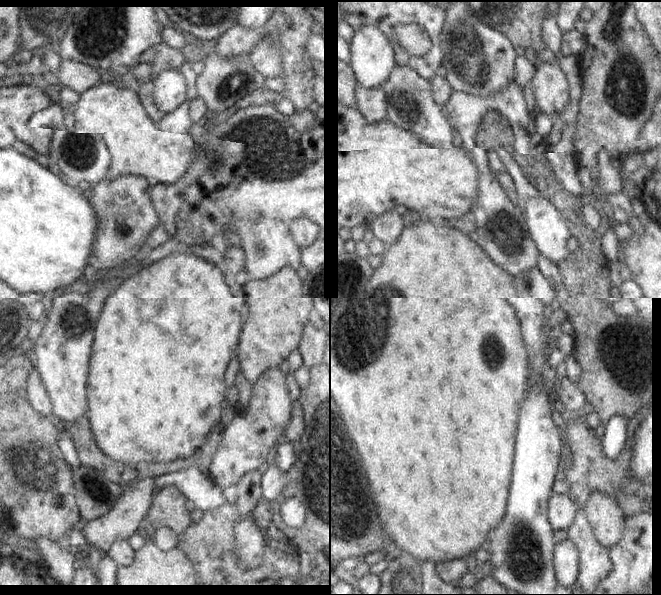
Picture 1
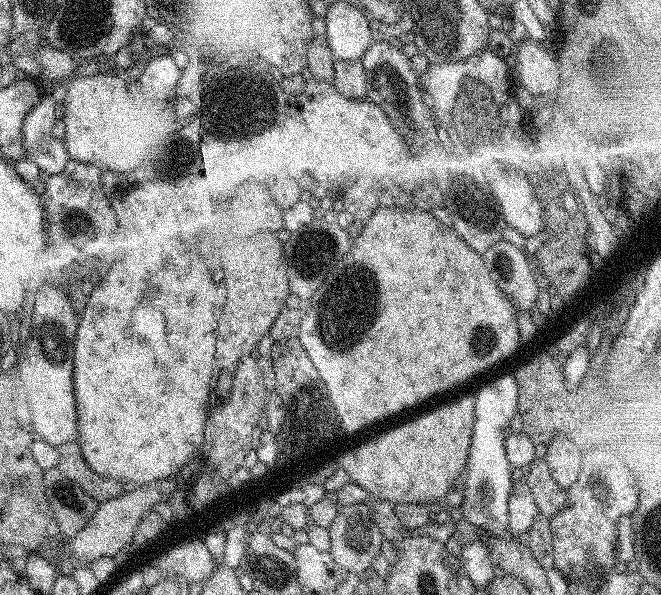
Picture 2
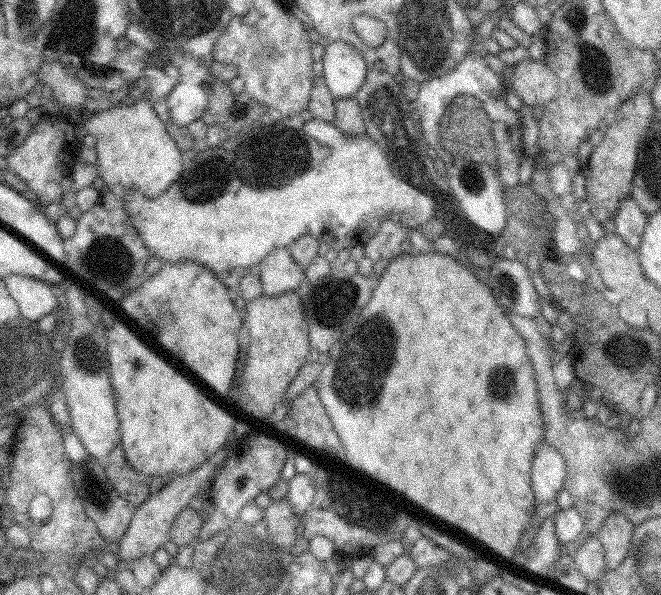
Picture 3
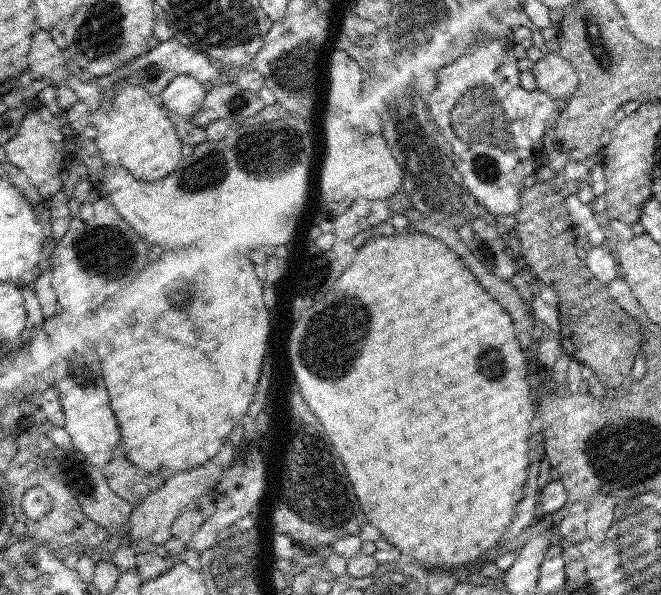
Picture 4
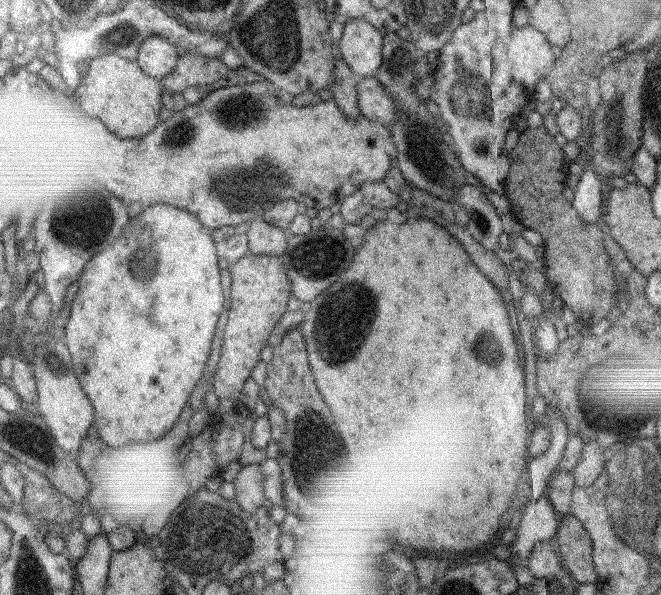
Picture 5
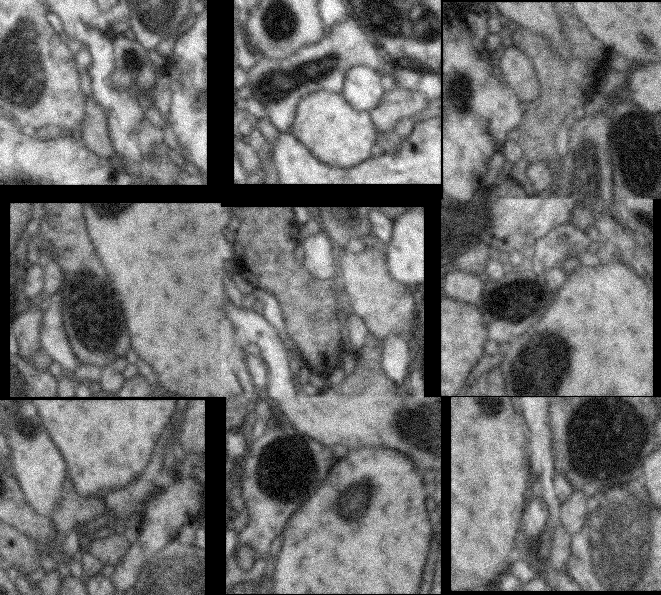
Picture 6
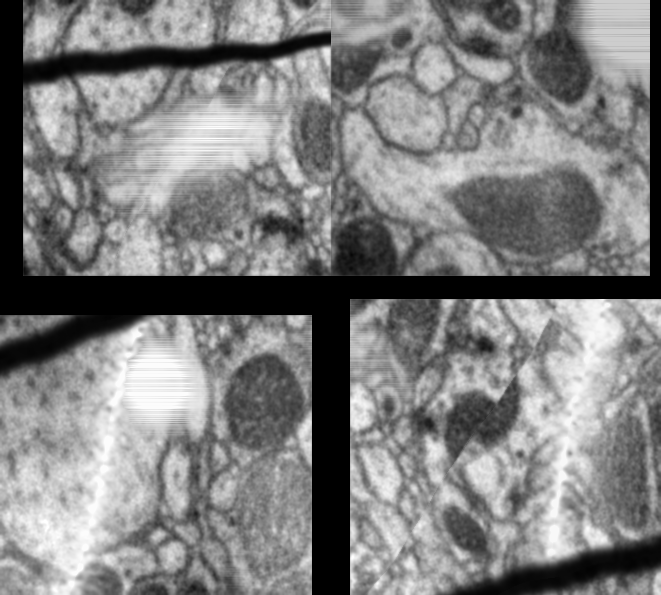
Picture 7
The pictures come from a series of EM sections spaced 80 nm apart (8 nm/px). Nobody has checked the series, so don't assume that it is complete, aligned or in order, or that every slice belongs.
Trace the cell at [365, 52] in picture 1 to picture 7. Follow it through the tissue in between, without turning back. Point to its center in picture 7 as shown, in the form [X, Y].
[356, 404]

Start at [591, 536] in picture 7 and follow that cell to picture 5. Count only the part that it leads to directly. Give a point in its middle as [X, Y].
[588, 203]

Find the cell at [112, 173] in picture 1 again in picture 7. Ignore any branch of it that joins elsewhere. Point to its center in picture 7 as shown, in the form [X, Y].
[404, 116]

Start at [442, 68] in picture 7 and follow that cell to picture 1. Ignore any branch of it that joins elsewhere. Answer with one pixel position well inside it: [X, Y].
[170, 91]

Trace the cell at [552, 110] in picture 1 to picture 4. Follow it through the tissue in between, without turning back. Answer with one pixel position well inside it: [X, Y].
[556, 76]

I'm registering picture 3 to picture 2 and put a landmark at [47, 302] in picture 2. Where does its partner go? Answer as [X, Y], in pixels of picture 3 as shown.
[84, 309]

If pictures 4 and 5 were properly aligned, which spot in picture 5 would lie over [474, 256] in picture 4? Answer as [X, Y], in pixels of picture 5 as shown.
[472, 237]

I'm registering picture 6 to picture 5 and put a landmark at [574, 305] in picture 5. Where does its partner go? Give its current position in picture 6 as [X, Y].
[311, 365]

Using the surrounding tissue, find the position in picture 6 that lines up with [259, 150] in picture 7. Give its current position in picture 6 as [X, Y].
[30, 334]

